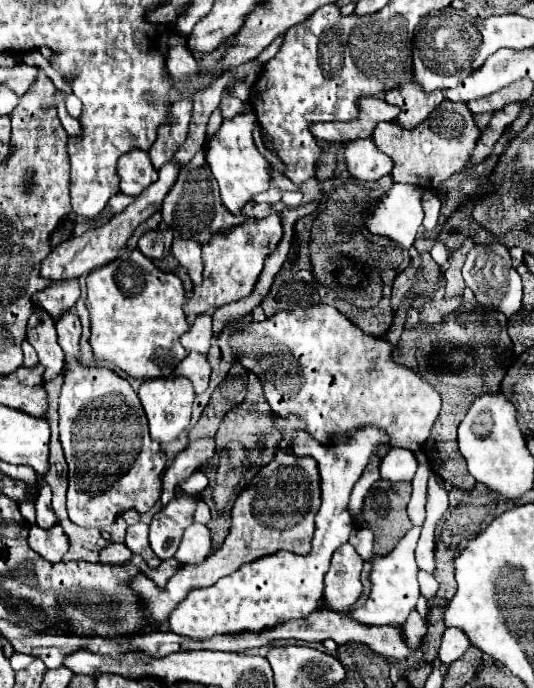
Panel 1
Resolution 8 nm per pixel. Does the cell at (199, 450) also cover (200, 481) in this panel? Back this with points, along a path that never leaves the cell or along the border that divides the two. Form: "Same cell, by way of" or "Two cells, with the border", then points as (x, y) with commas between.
Two cells, with the border (178, 489), (180, 483), (183, 483), (188, 477), (192, 477), (199, 469)

